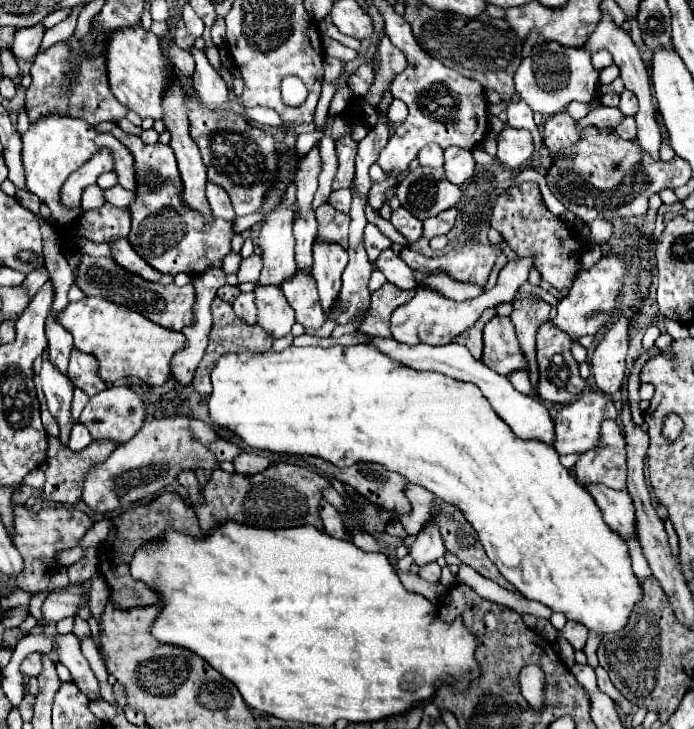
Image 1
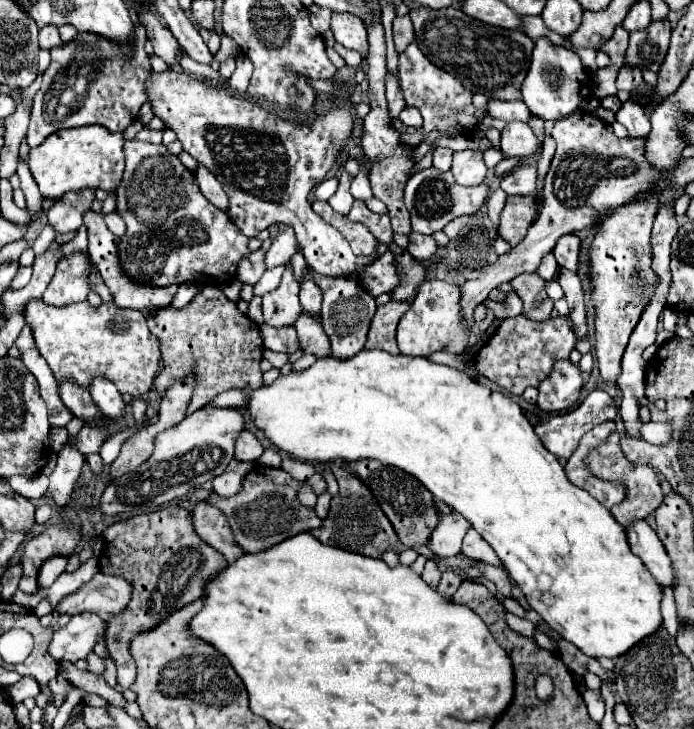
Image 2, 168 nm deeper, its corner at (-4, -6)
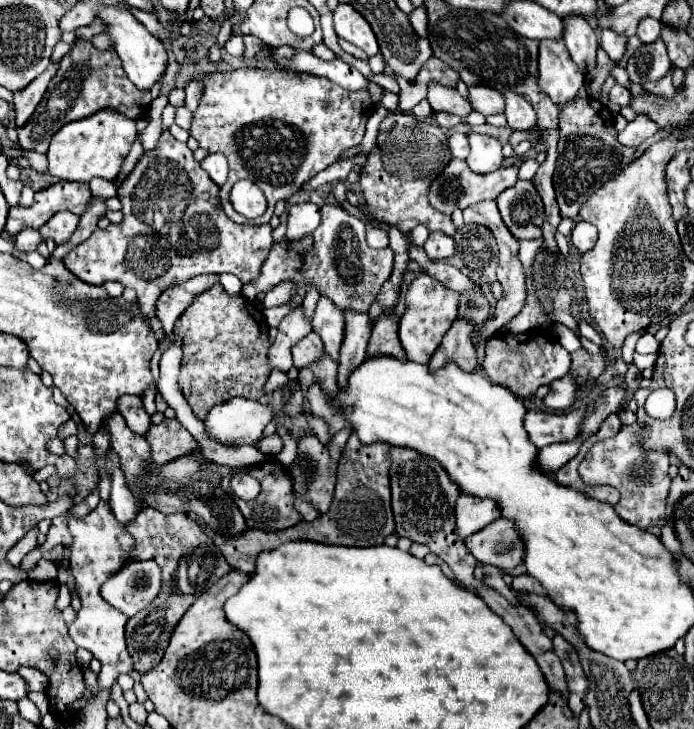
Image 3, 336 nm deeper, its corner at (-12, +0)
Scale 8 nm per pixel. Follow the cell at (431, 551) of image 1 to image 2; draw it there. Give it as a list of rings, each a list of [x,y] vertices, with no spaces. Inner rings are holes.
[[[452,511],[450,515],[444,515],[438,523],[438,527],[432,531],[432,537],[430,537],[430,549],[440,557],[440,559],[446,559],[446,557],[454,557],[460,553],[460,547],[462,547],[462,539],[466,535],[466,531],[470,529],[472,525],[468,525],[468,521],[464,517],[460,517],[460,513]]]

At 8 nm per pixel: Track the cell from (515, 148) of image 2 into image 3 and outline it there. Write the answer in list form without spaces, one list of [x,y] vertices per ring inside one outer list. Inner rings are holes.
[[[506,91],[506,119],[508,119],[508,127],[516,129],[516,131],[530,131],[536,125],[536,111],[534,107],[522,99],[520,95]]]

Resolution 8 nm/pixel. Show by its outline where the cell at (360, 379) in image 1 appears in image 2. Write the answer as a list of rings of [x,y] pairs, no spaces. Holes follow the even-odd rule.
[[[360,351],[358,355],[346,359],[346,361],[336,361],[332,357],[328,359],[320,359],[316,361],[310,369],[302,371],[302,373],[288,373],[282,375],[274,381],[272,387],[260,387],[256,391],[246,389],[250,393],[250,403],[248,403],[248,411],[254,419],[254,423],[266,433],[266,437],[276,445],[278,451],[296,457],[300,461],[310,461],[310,463],[328,463],[336,457],[342,457],[346,461],[358,461],[358,459],[378,459],[384,465],[392,465],[398,467],[410,475],[414,475],[438,501],[446,503],[448,507],[452,507],[454,511],[462,513],[464,517],[468,517],[468,521],[472,523],[472,527],[490,543],[490,547],[496,551],[496,555],[500,557],[502,565],[506,567],[506,571],[510,573],[512,581],[518,583],[518,587],[522,589],[526,601],[530,603],[530,607],[554,629],[558,631],[566,641],[574,643],[584,655],[600,659],[600,657],[620,657],[624,655],[628,649],[632,649],[632,645],[638,645],[644,637],[656,633],[662,627],[662,613],[660,613],[660,601],[662,601],[662,587],[674,587],[676,581],[676,573],[672,569],[672,561],[662,545],[662,541],[658,539],[658,535],[650,529],[650,525],[646,521],[636,521],[630,531],[626,531],[608,509],[604,509],[604,505],[600,505],[588,491],[584,489],[576,489],[566,477],[564,477],[564,469],[558,463],[558,457],[554,457],[536,437],[534,427],[530,425],[530,421],[526,419],[524,411],[520,409],[518,403],[514,403],[510,397],[506,397],[500,391],[492,391],[488,385],[482,385],[474,379],[470,379],[466,373],[446,367],[446,365],[438,365],[432,363],[424,357],[406,357],[406,355],[390,355],[384,351]]]

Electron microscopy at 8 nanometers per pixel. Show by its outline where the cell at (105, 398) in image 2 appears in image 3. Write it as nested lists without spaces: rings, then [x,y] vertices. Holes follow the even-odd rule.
[[[122,395],[118,399],[118,411],[124,415],[124,419],[132,431],[136,431],[138,435],[144,435],[144,431],[148,431],[150,415],[144,411],[140,397]]]

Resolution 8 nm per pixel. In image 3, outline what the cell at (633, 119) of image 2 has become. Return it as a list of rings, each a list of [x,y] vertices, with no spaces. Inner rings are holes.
[[[638,113],[630,123],[628,127],[618,133],[618,139],[620,143],[624,143],[626,147],[640,147],[642,141],[646,141],[648,137],[652,137],[654,133],[658,131],[658,125],[652,123],[652,119],[644,113]]]

